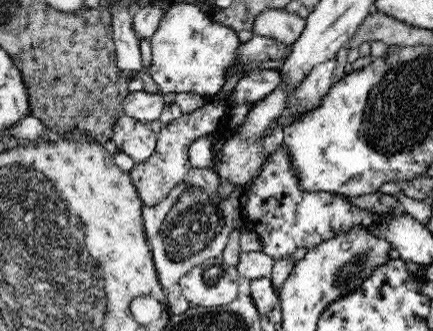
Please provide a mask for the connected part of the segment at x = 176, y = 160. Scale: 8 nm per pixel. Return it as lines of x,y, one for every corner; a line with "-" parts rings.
223,98
209,101
203,107
192,113
183,114
177,119
162,125
157,133
157,145
153,155
145,163
135,163
130,171
131,181
137,188
137,193
143,205
154,206
162,199
165,199
169,192
178,184
184,181
185,176
192,168
189,162
189,147
194,140
205,137
208,133
216,132
220,119
224,116
229,105

